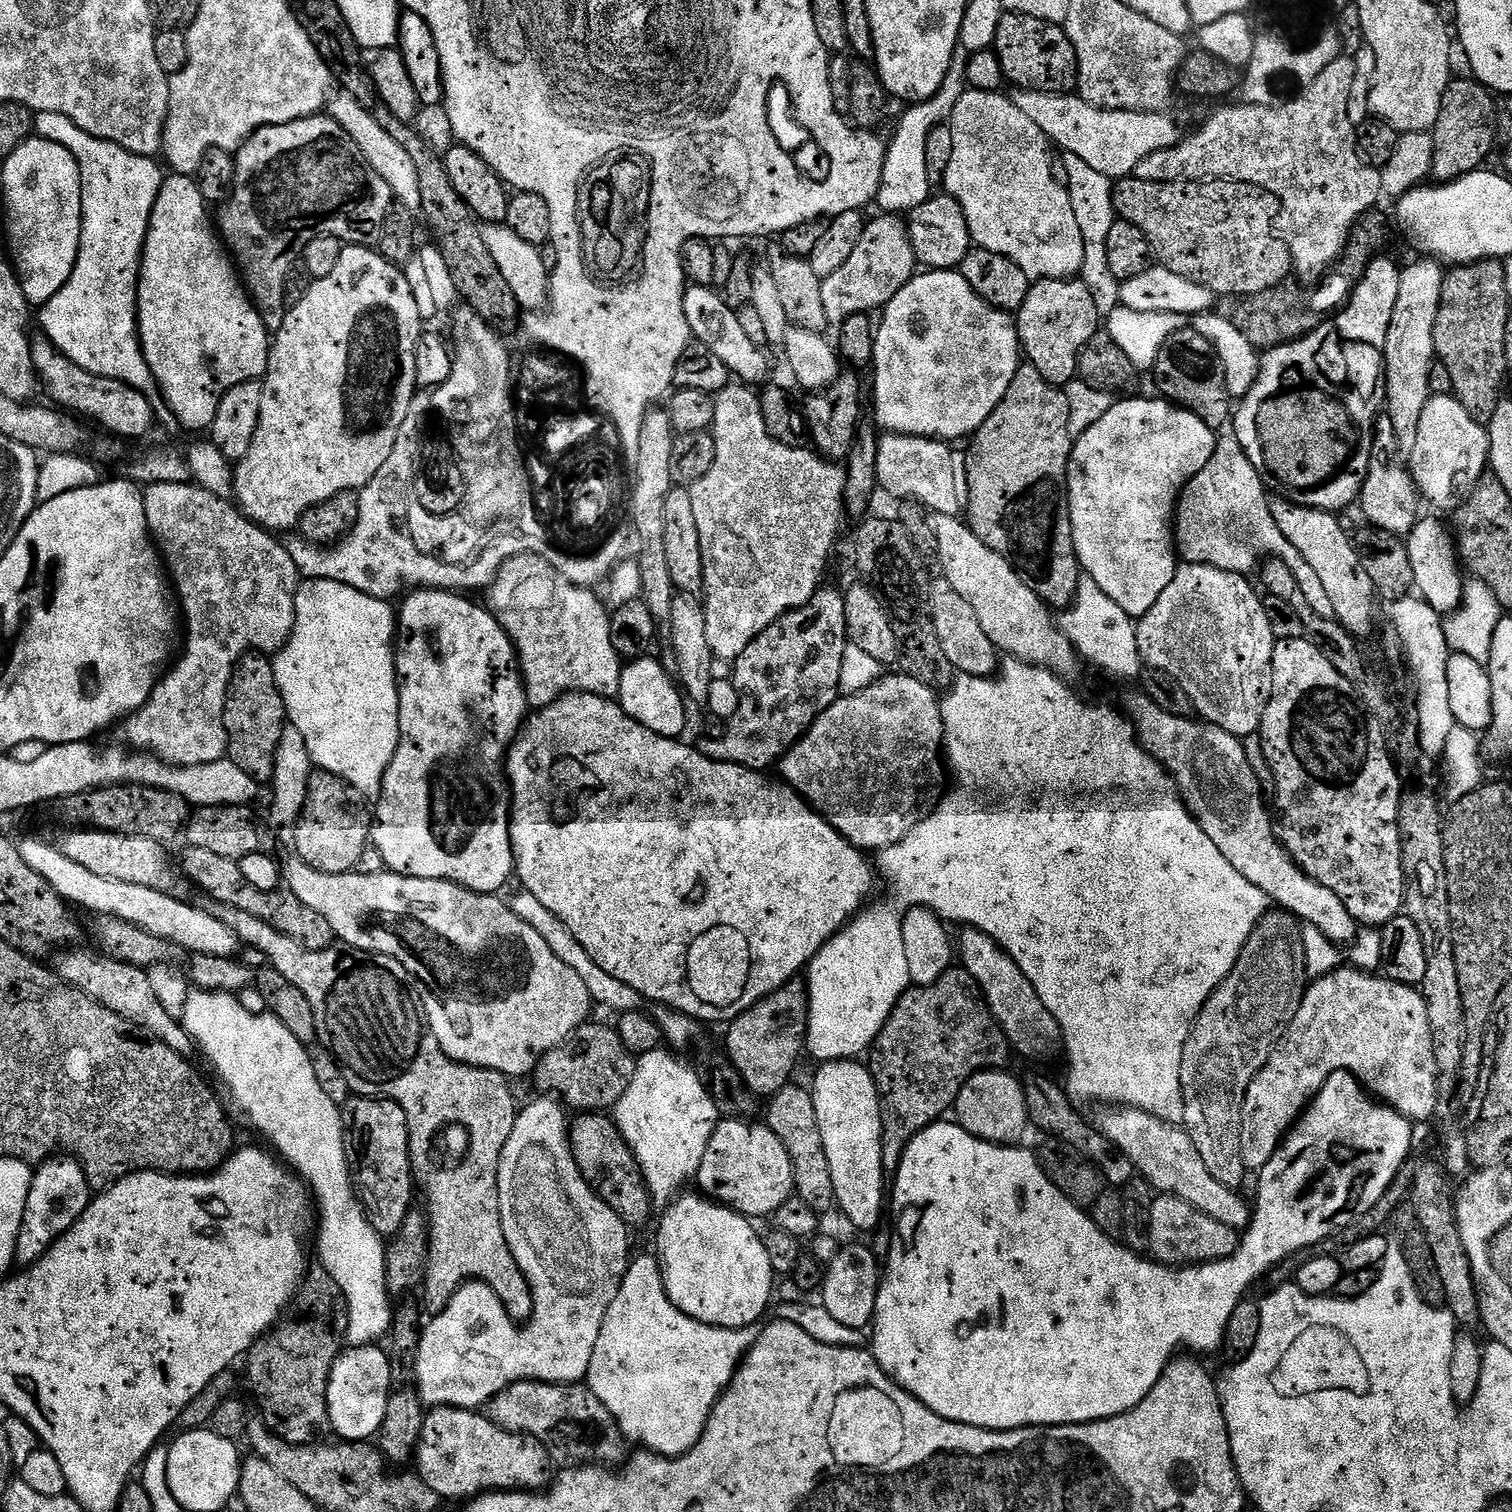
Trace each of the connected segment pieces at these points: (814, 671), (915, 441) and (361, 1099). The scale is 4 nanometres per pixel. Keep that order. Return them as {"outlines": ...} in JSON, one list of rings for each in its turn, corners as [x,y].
{"outlines":[[[[821,586],[820,589],[813,594],[810,602],[806,602],[801,608],[796,608],[792,612],[780,616],[766,630],[762,630],[762,634],[758,634],[758,638],[754,638],[754,642],[750,642],[750,646],[746,646],[746,650],[742,650],[742,654],[734,661],[736,668],[730,673],[732,685],[738,690],[738,710],[734,710],[732,717],[727,720],[725,733],[720,738],[713,740],[701,739],[698,747],[700,753],[706,758],[717,760],[723,764],[741,764],[743,768],[755,768],[757,770],[768,770],[768,767],[779,765],[780,759],[789,752],[804,737],[809,726],[820,717],[829,706],[837,700],[841,695],[840,679],[842,678],[842,654],[847,650],[848,631],[846,630],[846,606],[844,605],[844,592],[841,589],[828,588]]],[[[889,432],[877,439],[878,458],[876,459],[876,482],[879,491],[897,496],[897,501],[915,501],[923,505],[929,513],[960,516],[962,506],[958,502],[958,481],[954,479],[953,449],[945,441],[931,440],[928,436],[907,436]]],[[[353,1095],[342,1106],[344,1145],[352,1185],[368,1214],[370,1226],[379,1236],[395,1238],[408,1213],[413,1211],[414,1177],[408,1149],[408,1123],[402,1106],[378,1096]]]]}

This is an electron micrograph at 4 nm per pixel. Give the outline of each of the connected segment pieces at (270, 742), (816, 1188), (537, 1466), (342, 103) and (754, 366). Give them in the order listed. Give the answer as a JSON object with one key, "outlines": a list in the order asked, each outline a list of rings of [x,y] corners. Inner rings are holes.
{"outlines":[[[[245,654],[236,664],[236,669],[232,672],[232,681],[228,687],[224,721],[228,735],[227,759],[233,760],[238,766],[242,766],[242,770],[246,770],[246,774],[250,774],[250,778],[254,778],[257,785],[267,785],[274,774],[274,758],[278,750],[278,742],[282,738],[282,730],[286,727],[286,713],[282,694],[278,690],[278,682],[274,678],[272,660],[267,655]]],[[[789,1082],[767,1101],[768,1120],[766,1126],[786,1146],[794,1170],[794,1192],[806,1206],[817,1214],[833,1211],[836,1203],[834,1182],[830,1179],[830,1162],[826,1162],[826,1146],[822,1146],[822,1130],[818,1130],[818,1114],[814,1110],[814,1098],[807,1087],[799,1088],[796,1082]]],[[[433,1408],[424,1417],[424,1425],[421,1430],[421,1438],[417,1442],[414,1457],[415,1471],[422,1478],[422,1482],[426,1482],[426,1486],[430,1490],[434,1490],[434,1494],[440,1496],[441,1501],[460,1500],[467,1501],[469,1498],[475,1498],[485,1492],[515,1492],[517,1490],[544,1490],[549,1487],[550,1481],[553,1479],[554,1472],[551,1472],[554,1457],[548,1453],[546,1446],[542,1446],[542,1442],[538,1442],[532,1436],[523,1436],[517,1432],[507,1432],[502,1430],[494,1422],[490,1422],[487,1415],[481,1414],[479,1411],[471,1408]]],[[[337,91],[331,97],[326,112],[334,122],[338,122],[342,126],[342,130],[346,130],[346,134],[350,134],[350,138],[354,138],[358,150],[362,150],[362,158],[366,158],[366,162],[370,162],[370,166],[374,166],[374,174],[378,174],[382,177],[382,182],[386,182],[386,186],[390,186],[393,201],[413,214],[419,213],[422,199],[418,194],[418,170],[414,170],[414,158],[410,158],[410,154],[406,154],[405,148],[396,139],[390,138],[390,134],[386,134],[386,130],[382,130],[382,126],[378,126],[377,120],[370,114],[370,110],[365,110],[349,92]]],[[[688,286],[684,290],[684,310],[686,322],[690,326],[693,337],[705,344],[707,351],[714,358],[722,358],[729,373],[739,378],[745,385],[763,385],[768,376],[768,360],[764,348],[754,346],[750,337],[742,331],[742,326],[736,317],[737,309],[728,305],[723,295],[712,286]]]]}

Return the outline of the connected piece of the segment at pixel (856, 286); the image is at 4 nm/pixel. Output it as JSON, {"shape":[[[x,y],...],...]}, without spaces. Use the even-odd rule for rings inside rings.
{"shape":[[[880,216],[877,220],[869,219],[864,225],[864,233],[862,238],[858,238],[858,246],[854,246],[854,254],[850,254],[850,258],[841,266],[838,270],[834,270],[834,274],[823,277],[822,279],[822,306],[826,308],[826,318],[833,325],[839,326],[844,323],[846,318],[850,318],[854,314],[859,312],[865,314],[872,314],[872,311],[883,309],[885,304],[890,302],[890,298],[894,298],[894,294],[898,294],[898,290],[902,290],[902,286],[906,286],[906,282],[912,279],[914,273],[917,271],[918,261],[916,255],[914,254],[914,246],[910,242],[908,237],[908,226],[903,219],[900,220],[896,216]]]}

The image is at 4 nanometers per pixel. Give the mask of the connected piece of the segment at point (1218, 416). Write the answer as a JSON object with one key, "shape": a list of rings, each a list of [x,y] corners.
{"shape":[[[1185,326],[1178,334],[1166,338],[1166,346],[1158,354],[1154,369],[1156,384],[1160,387],[1159,395],[1178,408],[1193,412],[1206,426],[1220,430],[1224,423],[1229,423],[1234,412],[1234,400],[1226,390],[1226,370],[1218,358],[1216,348],[1191,328]]]}

